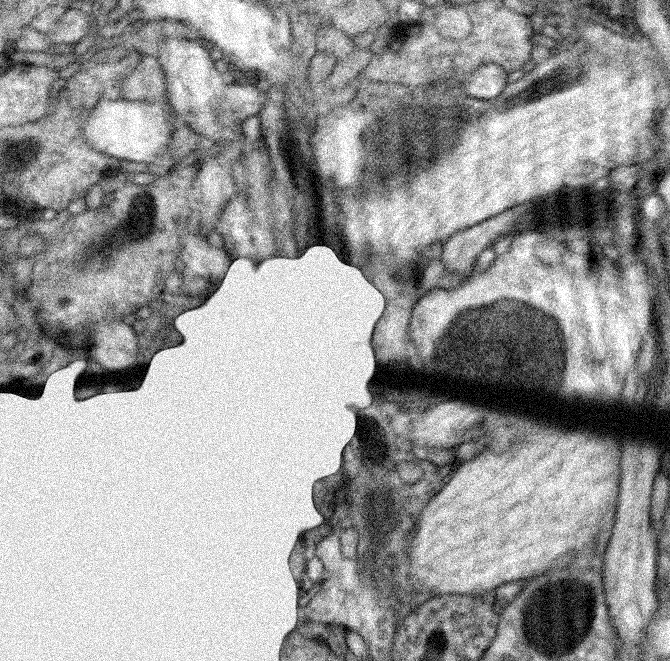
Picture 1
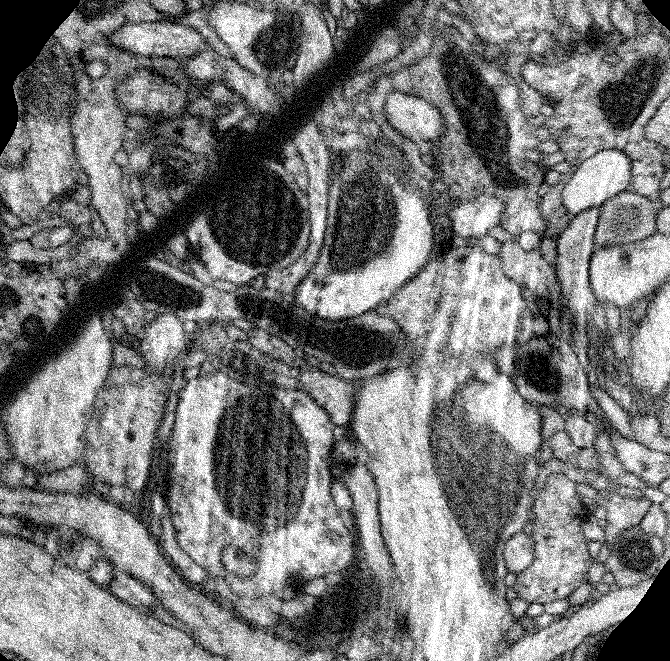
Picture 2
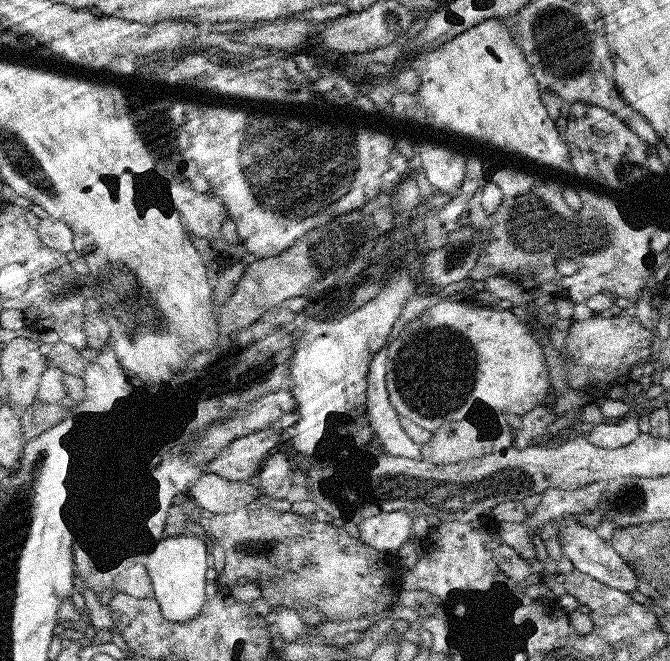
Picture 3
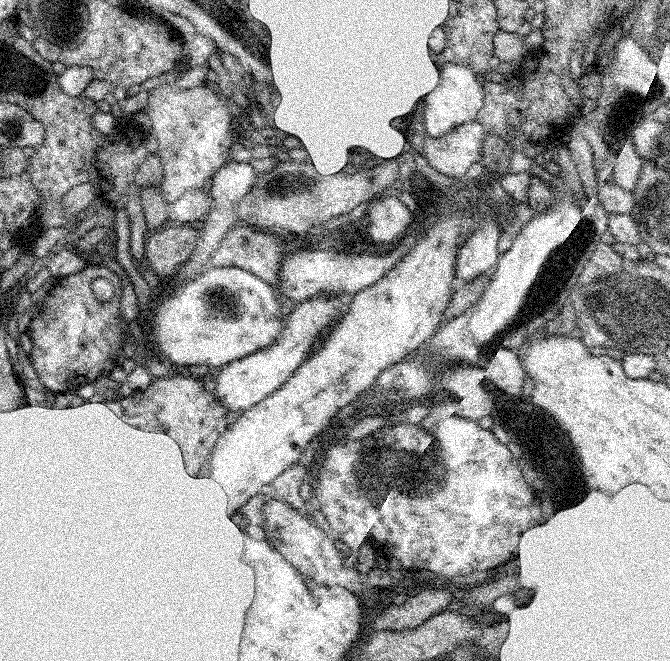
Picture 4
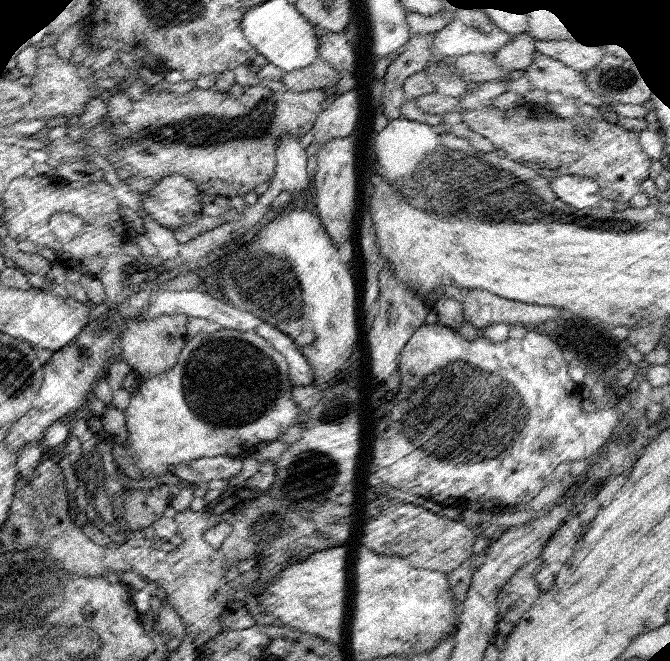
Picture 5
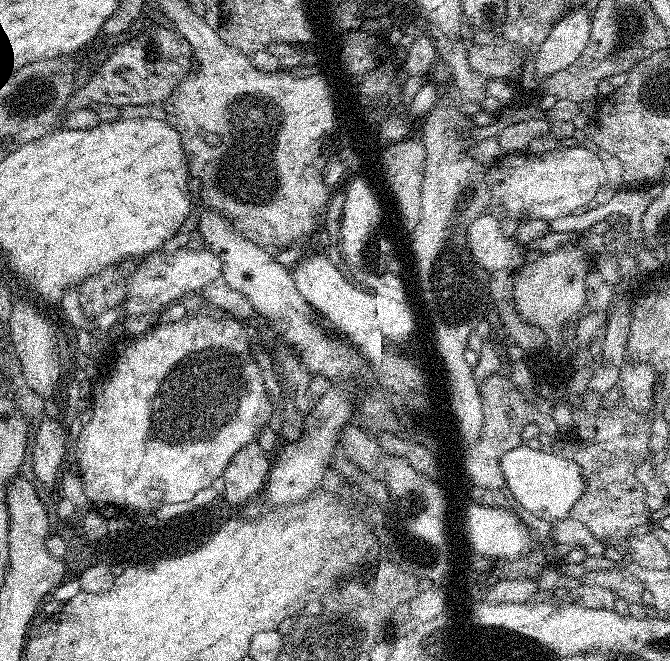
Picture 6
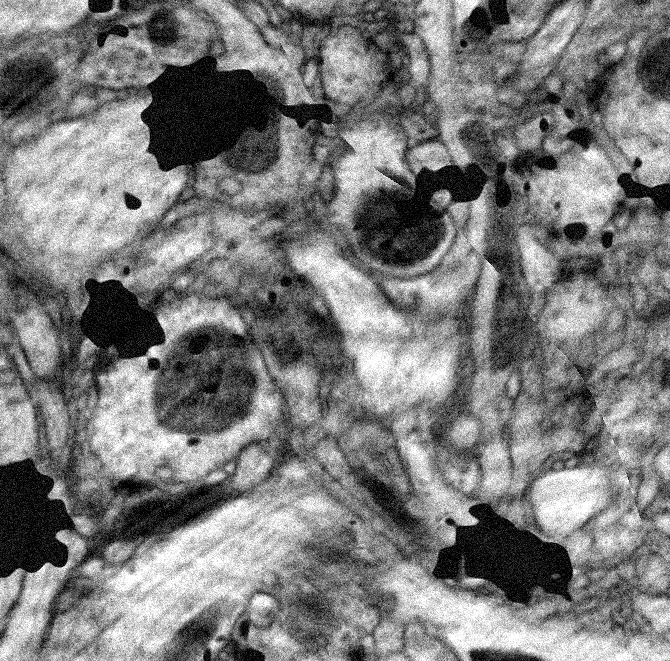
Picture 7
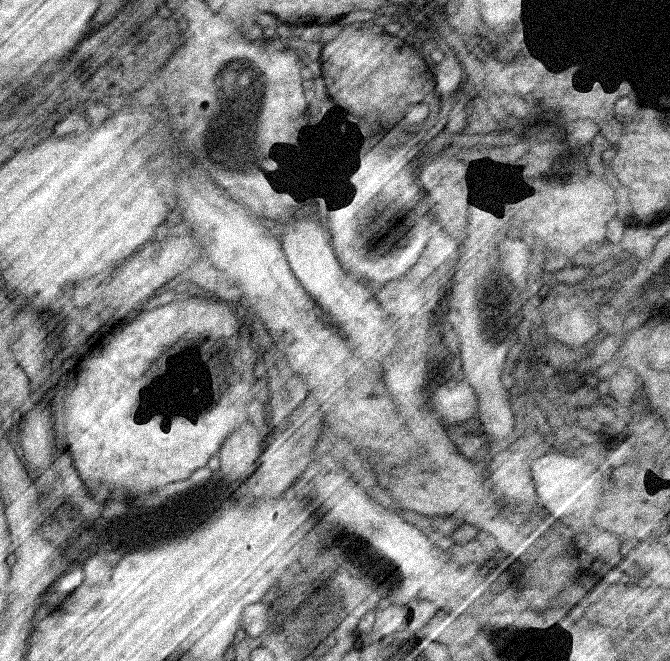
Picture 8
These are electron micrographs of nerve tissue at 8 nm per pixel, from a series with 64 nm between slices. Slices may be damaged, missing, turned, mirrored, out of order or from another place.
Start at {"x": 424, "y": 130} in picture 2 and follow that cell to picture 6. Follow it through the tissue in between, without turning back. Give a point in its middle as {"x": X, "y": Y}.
{"x": 499, "y": 252}

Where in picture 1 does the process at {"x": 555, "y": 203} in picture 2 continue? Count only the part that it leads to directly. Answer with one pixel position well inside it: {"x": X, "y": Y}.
{"x": 182, "y": 140}

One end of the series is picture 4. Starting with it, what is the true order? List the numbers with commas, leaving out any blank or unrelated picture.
4, 8, 6, 7, 3, 1, 5, 2

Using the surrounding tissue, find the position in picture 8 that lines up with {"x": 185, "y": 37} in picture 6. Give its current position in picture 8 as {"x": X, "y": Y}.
{"x": 176, "y": 12}

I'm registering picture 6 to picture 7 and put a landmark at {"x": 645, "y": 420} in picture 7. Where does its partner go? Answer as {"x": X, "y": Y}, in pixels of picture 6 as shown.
{"x": 639, "y": 439}

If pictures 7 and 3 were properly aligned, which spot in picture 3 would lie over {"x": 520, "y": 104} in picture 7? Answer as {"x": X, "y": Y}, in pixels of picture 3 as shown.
{"x": 547, "y": 531}

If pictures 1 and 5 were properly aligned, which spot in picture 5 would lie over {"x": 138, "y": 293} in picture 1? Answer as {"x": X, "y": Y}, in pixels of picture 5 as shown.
{"x": 226, "y": 183}

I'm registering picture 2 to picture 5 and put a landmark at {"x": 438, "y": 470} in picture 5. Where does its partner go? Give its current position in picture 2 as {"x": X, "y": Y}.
{"x": 203, "y": 436}

